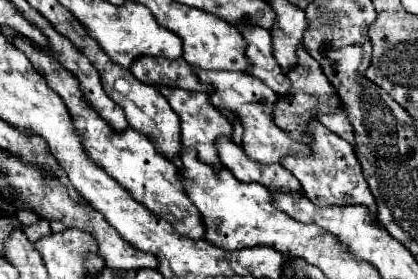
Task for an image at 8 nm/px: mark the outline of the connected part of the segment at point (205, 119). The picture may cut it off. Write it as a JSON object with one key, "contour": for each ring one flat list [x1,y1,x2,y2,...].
{"contour":[[156,86,156,90,168,100,172,110,180,116,180,128,182,128,182,146,194,148,198,158,206,164,220,164,218,154,214,154,214,138,226,134,232,136,230,122,222,116,220,110,210,106,210,96,204,92,188,92,182,88,170,88,170,86]]}

